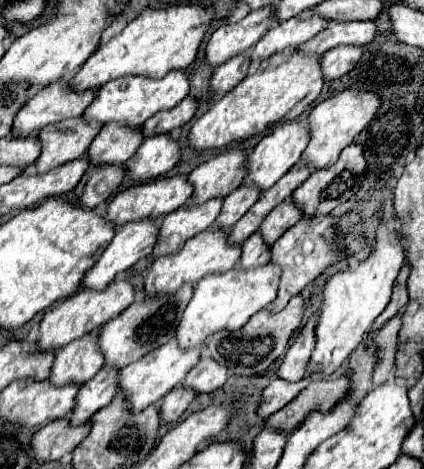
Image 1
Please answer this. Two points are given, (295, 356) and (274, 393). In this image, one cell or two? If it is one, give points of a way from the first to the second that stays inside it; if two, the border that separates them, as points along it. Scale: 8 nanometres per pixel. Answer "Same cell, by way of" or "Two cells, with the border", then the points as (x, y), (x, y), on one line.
Two cells, with the border (276, 378), (279, 380), (289, 381), (290, 383), (297, 383), (302, 382), (302, 379), (308, 377)

